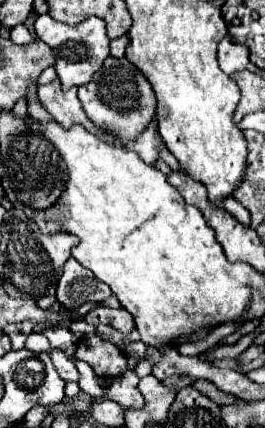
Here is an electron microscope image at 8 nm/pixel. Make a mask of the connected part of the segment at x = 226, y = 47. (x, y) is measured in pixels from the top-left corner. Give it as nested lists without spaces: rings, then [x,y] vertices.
[[[223,38],[219,44],[219,64],[225,74],[233,74],[239,70],[245,70],[249,64],[249,48],[243,44],[231,42],[231,38]]]

